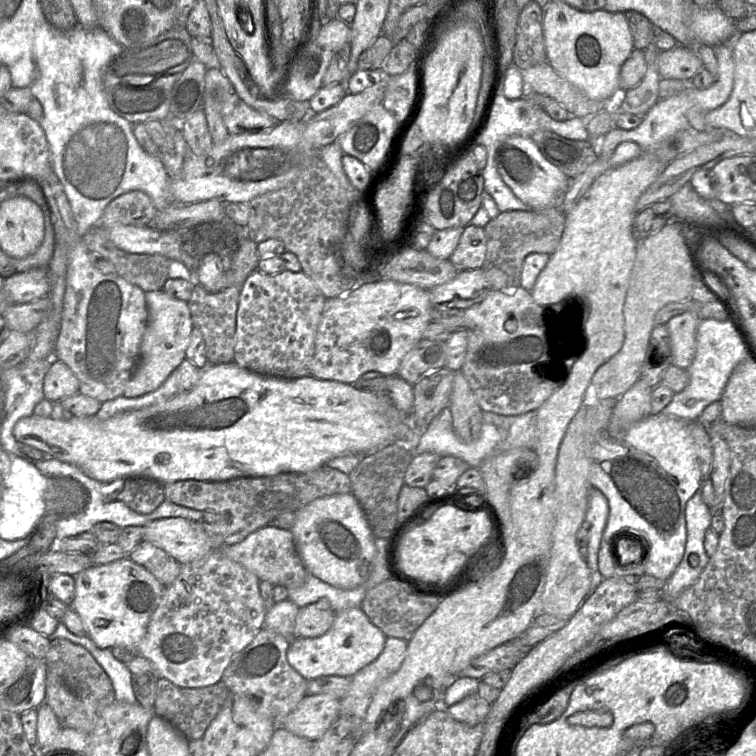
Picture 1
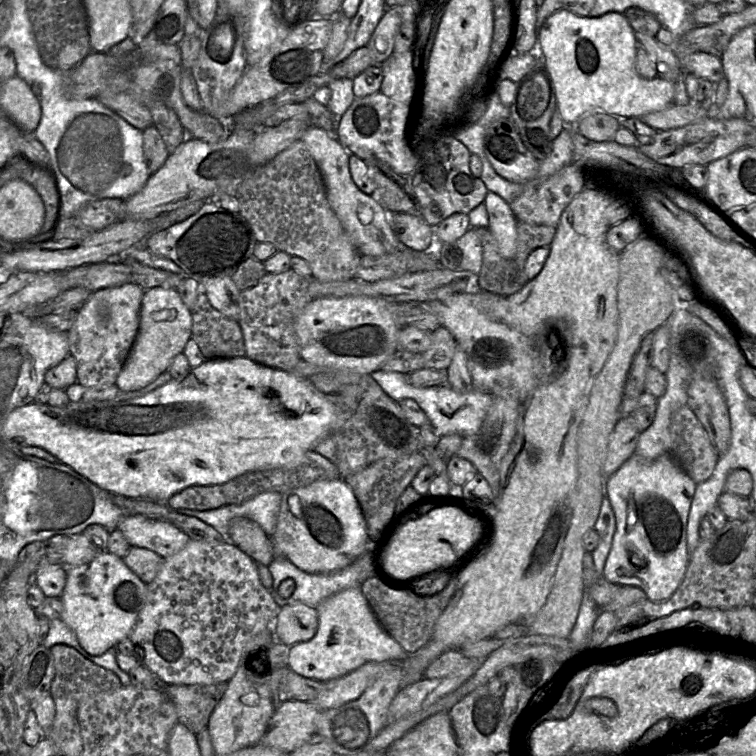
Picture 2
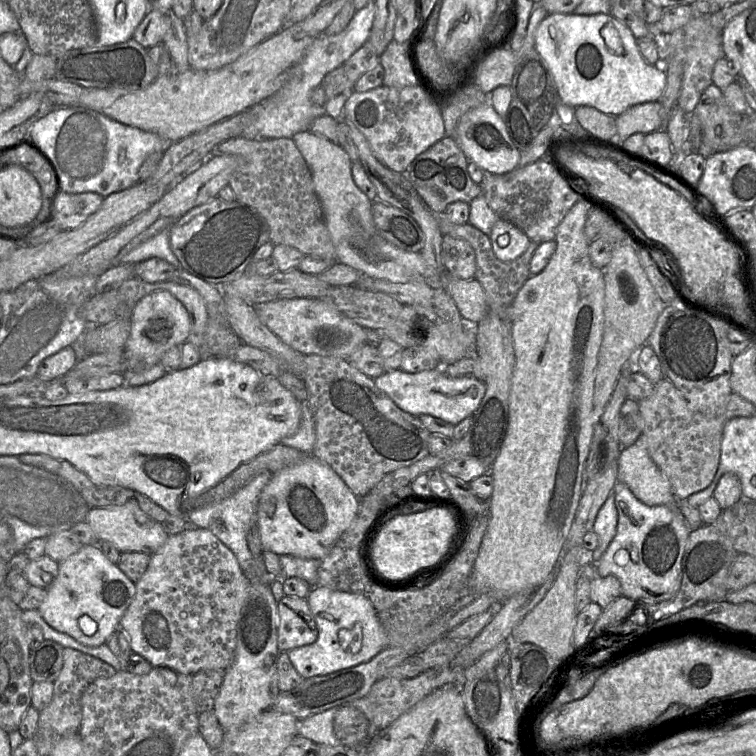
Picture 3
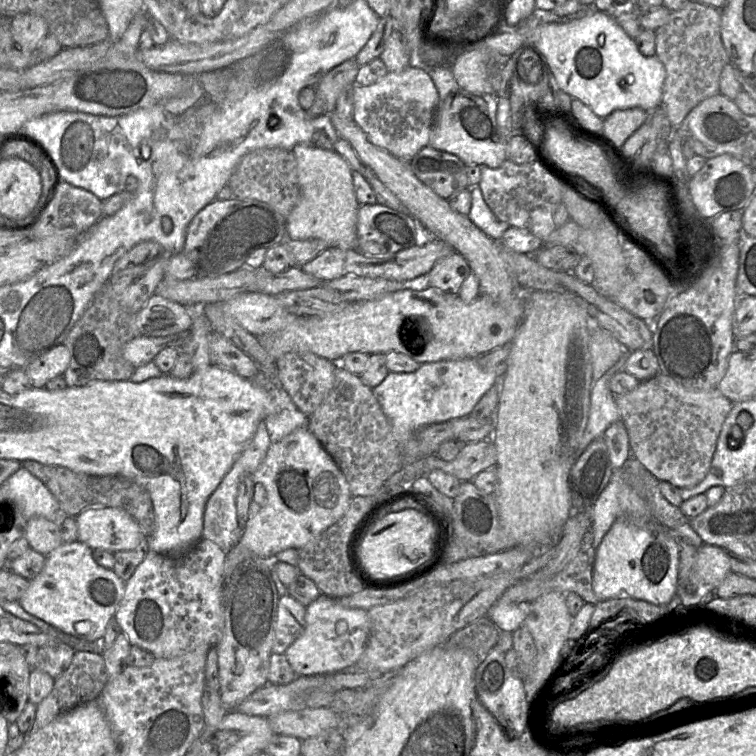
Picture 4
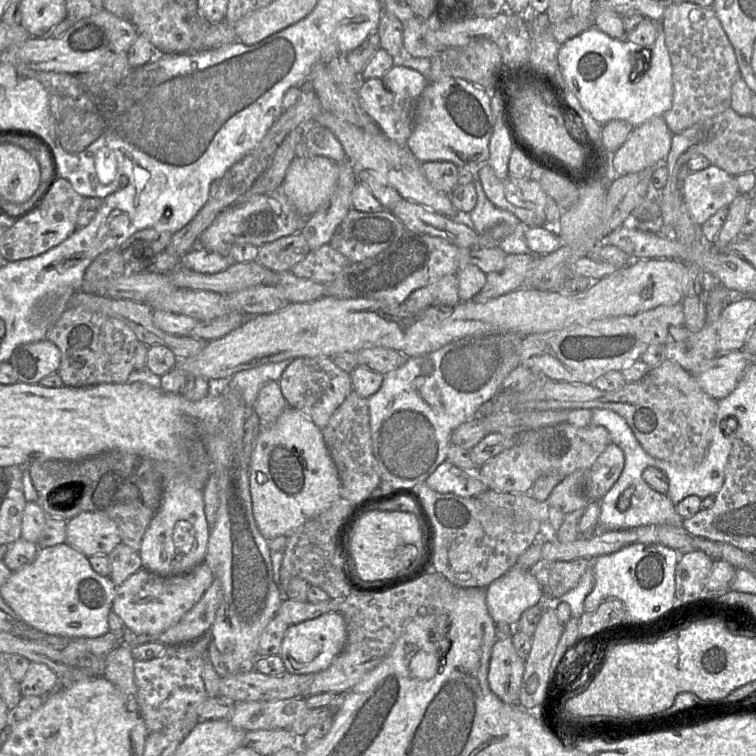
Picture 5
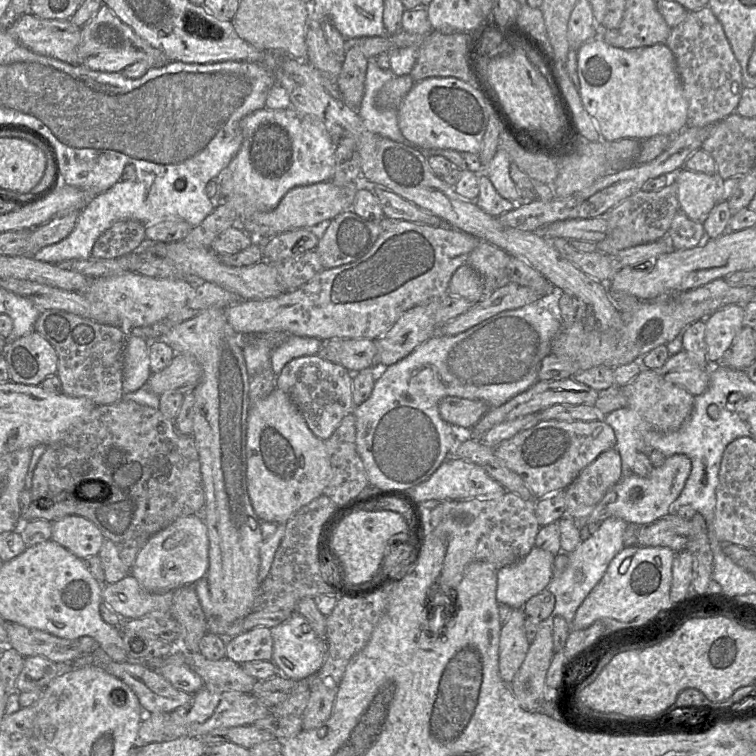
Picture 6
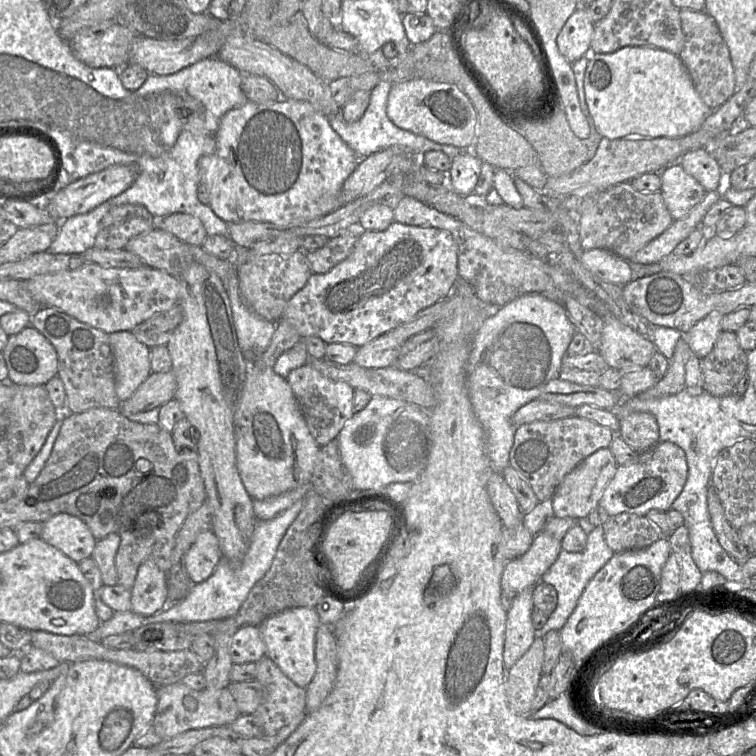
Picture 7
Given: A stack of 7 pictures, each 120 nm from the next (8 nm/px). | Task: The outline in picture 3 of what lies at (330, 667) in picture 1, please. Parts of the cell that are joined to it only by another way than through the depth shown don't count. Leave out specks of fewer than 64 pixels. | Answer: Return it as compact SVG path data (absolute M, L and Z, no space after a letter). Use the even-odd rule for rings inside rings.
M315 586L306 599L316 621L317 638L311 644L287 652L292 665L304 679L364 663L389 646L386 631L365 594Z

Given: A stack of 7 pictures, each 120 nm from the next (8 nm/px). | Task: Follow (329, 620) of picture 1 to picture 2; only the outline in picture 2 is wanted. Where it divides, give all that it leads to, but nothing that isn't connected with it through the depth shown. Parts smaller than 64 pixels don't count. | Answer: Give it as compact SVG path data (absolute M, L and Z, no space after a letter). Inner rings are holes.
M303 603L279 607L273 631L276 639L287 646L312 639L318 629L318 611Z

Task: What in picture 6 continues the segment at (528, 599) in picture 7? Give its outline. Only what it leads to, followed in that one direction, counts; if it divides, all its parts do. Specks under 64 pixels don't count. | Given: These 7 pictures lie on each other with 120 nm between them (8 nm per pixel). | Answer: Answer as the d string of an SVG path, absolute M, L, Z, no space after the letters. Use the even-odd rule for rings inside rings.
M513 609L508 621L501 626L498 668L501 679L508 685L524 661L530 646L524 632L525 618L523 609Z

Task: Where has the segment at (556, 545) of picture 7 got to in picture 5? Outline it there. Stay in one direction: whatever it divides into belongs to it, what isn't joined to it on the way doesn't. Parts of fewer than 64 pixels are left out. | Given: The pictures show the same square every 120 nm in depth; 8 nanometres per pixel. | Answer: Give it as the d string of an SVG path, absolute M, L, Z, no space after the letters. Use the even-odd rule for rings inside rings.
M514 566L486 588L486 605L495 623L515 625L528 608L542 603L544 593L529 568Z

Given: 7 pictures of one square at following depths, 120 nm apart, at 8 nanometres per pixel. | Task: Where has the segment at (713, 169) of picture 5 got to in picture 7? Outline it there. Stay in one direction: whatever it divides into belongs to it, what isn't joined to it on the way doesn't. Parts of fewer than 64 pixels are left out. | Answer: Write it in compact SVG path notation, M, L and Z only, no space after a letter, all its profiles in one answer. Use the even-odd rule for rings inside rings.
M678 162L672 163L658 173L661 178L659 191L673 220L686 216L707 193Z

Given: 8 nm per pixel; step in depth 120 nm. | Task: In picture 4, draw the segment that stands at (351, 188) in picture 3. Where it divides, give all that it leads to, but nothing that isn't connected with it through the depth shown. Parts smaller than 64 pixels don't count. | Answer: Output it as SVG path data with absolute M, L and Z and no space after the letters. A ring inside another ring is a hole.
M297 144L292 152L298 169L301 197L286 219L286 237L291 240L320 239L328 247L357 250L357 218L360 205L348 163L334 150Z

